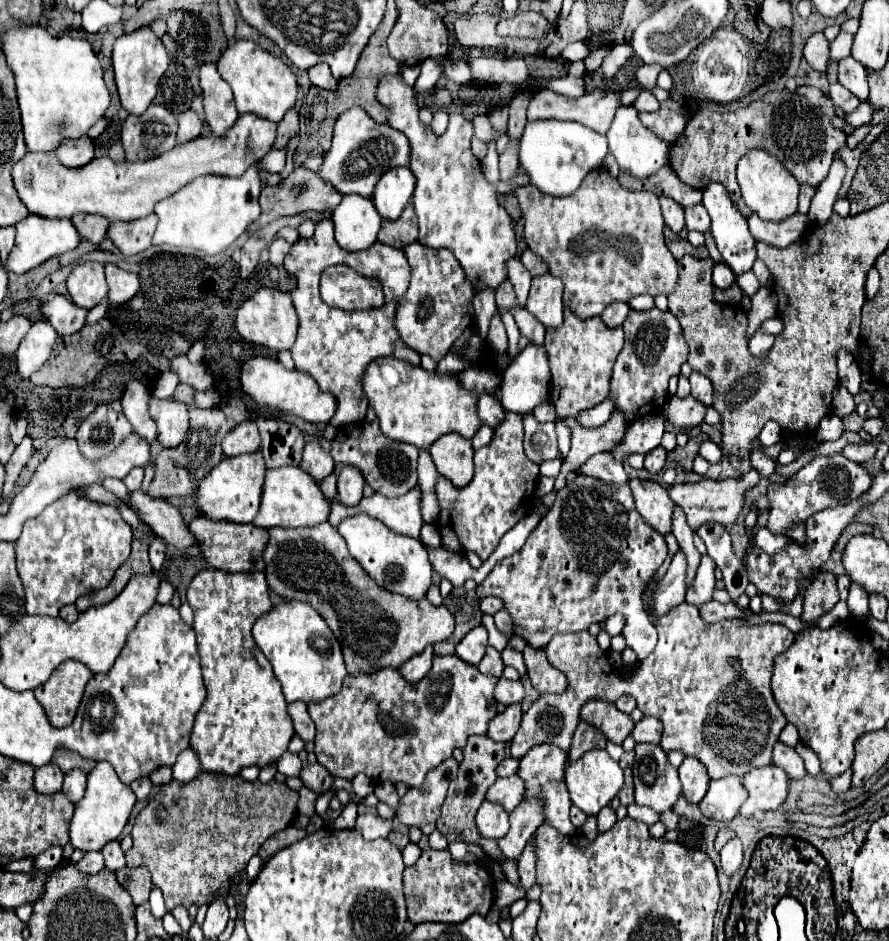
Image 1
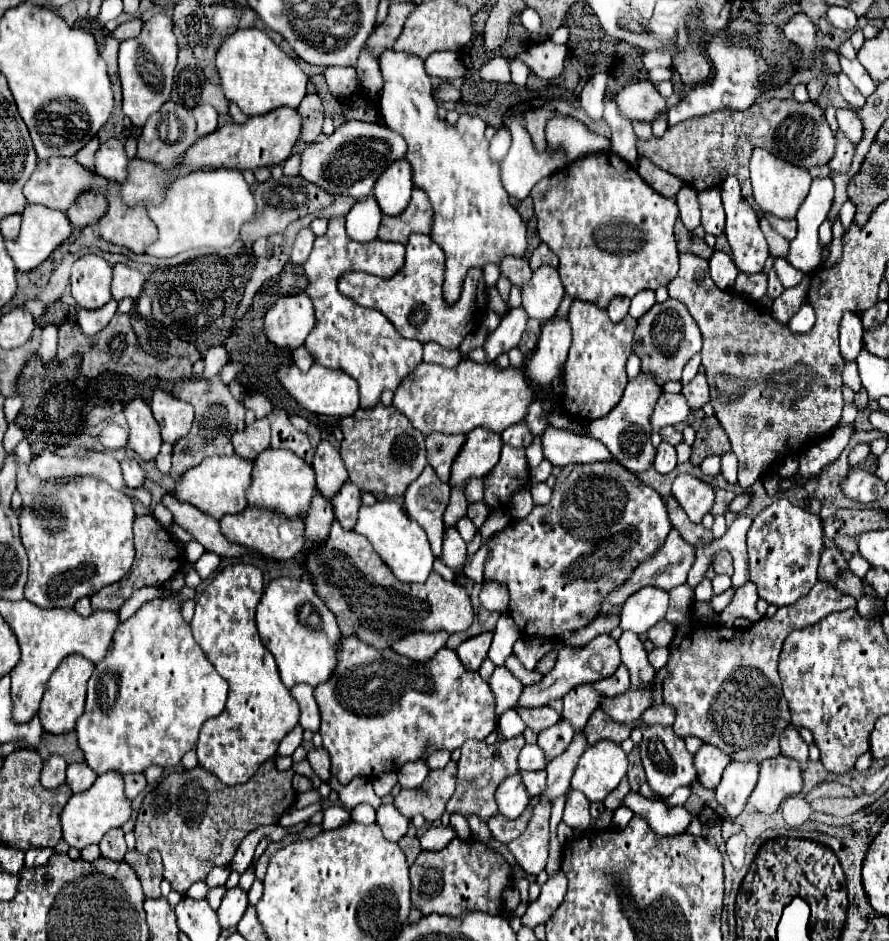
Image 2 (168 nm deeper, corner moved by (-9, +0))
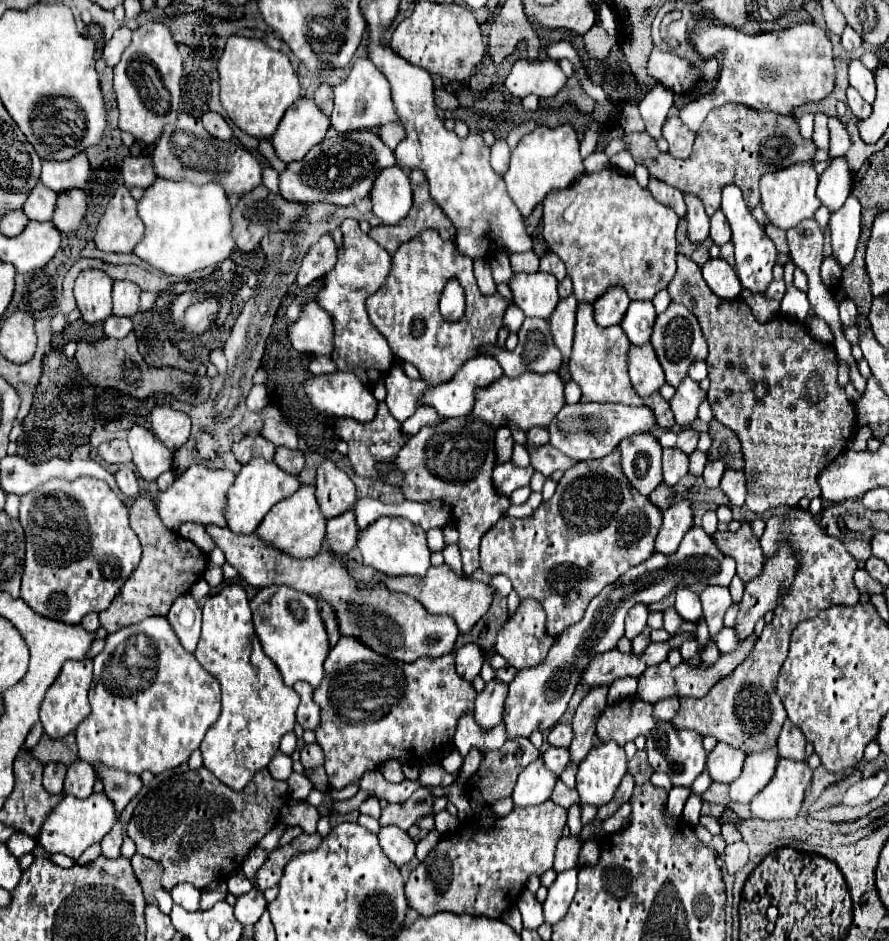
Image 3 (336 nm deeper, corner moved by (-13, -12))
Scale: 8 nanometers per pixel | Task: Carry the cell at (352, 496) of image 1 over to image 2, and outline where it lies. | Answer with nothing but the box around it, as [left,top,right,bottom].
[332,482,360,530]

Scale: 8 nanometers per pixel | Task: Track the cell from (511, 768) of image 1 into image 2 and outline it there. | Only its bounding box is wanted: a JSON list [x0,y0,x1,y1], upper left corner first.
[518,744,548,770]

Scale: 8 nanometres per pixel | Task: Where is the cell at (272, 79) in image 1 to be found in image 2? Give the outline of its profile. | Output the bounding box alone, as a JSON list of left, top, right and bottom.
[216,28,308,116]

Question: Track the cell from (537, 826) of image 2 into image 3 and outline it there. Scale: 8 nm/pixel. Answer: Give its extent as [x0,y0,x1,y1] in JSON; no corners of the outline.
[406,800,566,918]

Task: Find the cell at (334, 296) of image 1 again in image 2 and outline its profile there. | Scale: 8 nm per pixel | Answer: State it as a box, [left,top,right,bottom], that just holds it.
[338,234,486,350]

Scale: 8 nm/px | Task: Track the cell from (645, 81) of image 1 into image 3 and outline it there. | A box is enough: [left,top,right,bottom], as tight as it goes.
[648,48,700,94]

